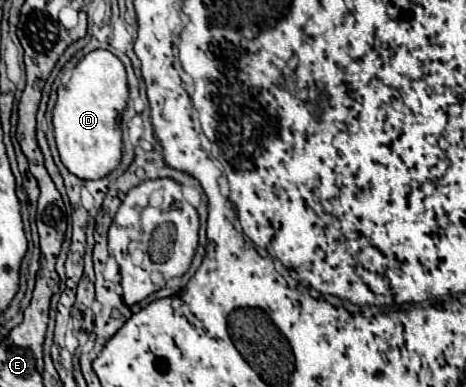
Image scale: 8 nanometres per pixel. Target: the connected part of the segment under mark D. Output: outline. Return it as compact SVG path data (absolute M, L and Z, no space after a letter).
M110 50L88 52L72 70L66 86L58 88L54 106L54 136L62 164L80 180L98 180L120 164L120 116L128 100L126 70Z

